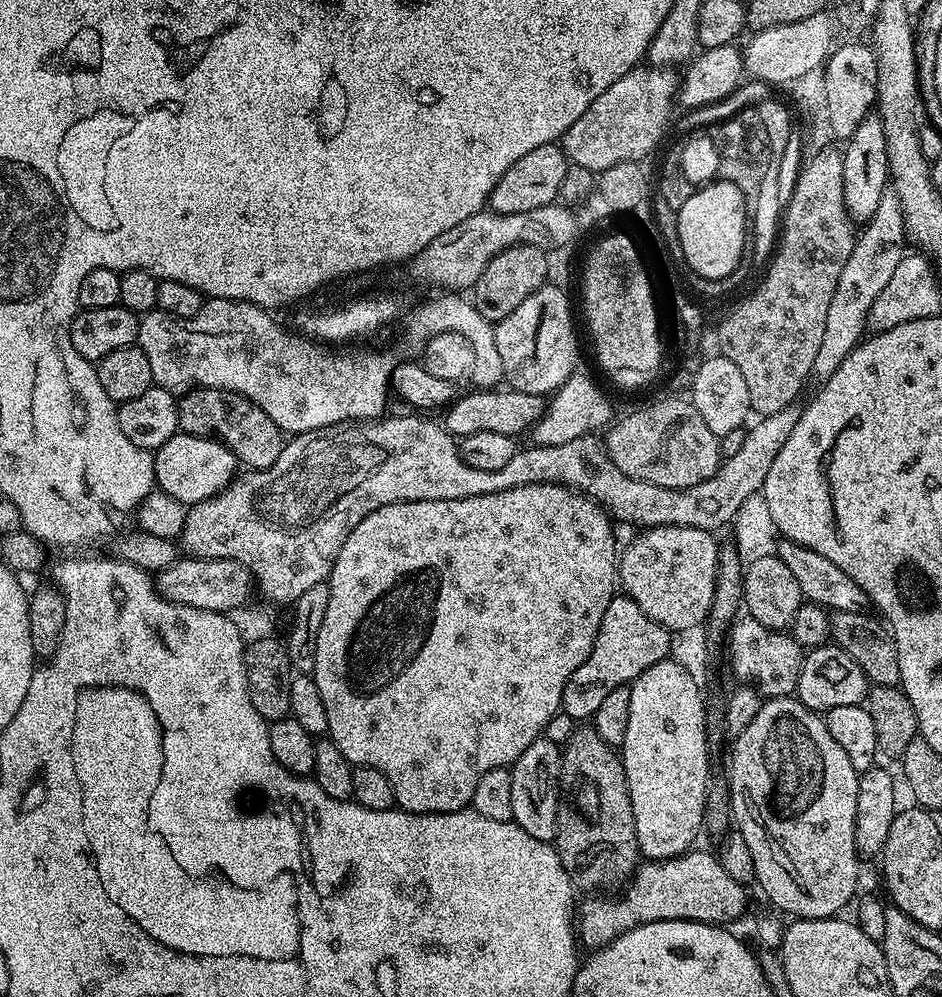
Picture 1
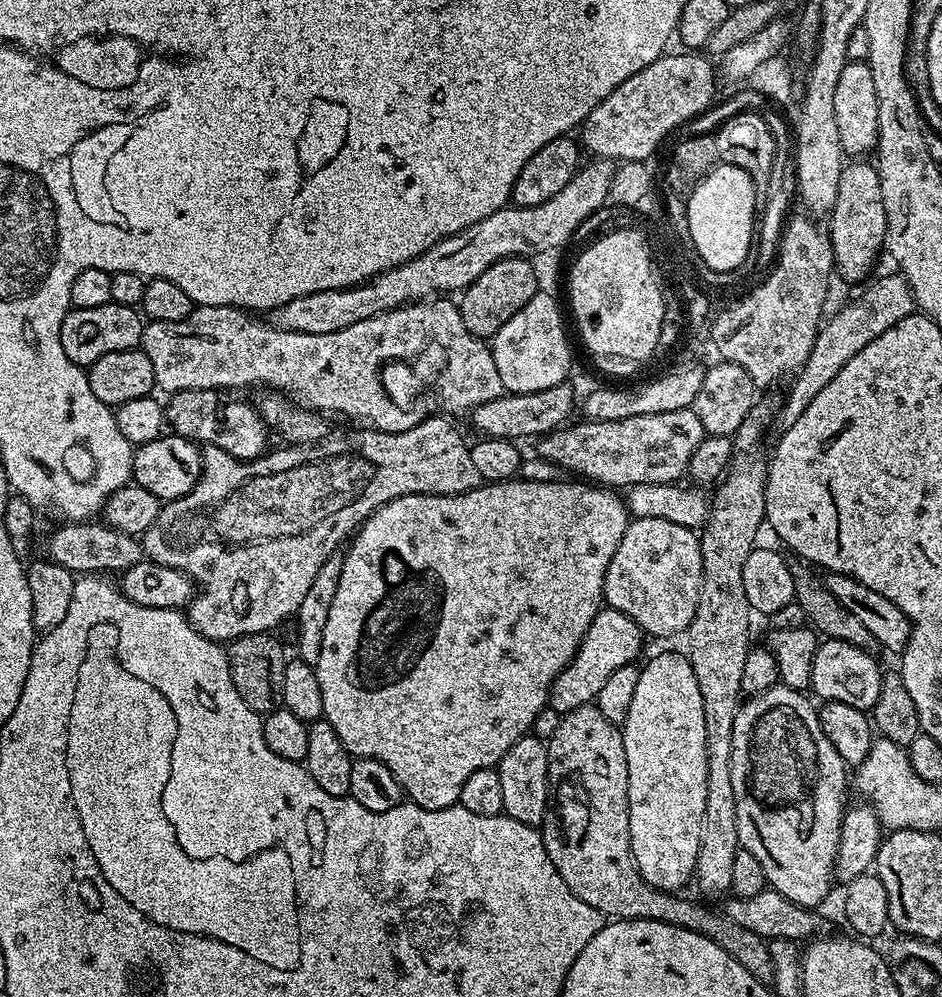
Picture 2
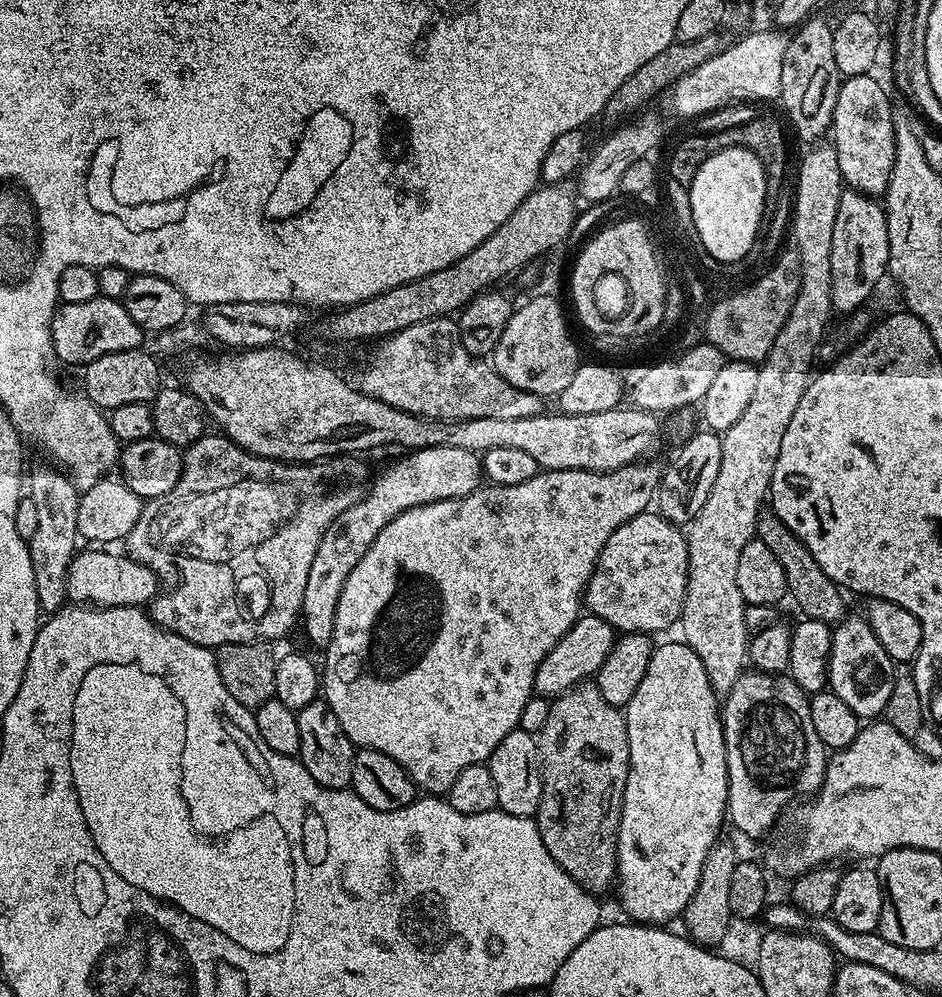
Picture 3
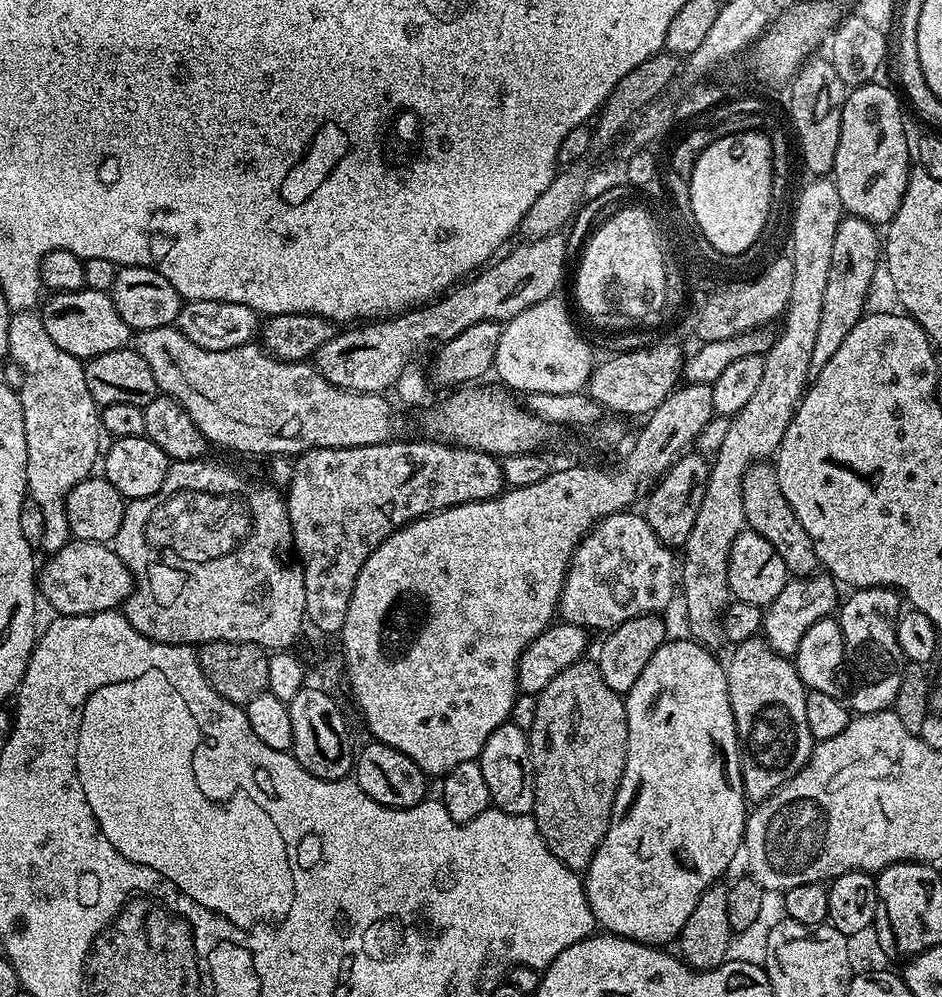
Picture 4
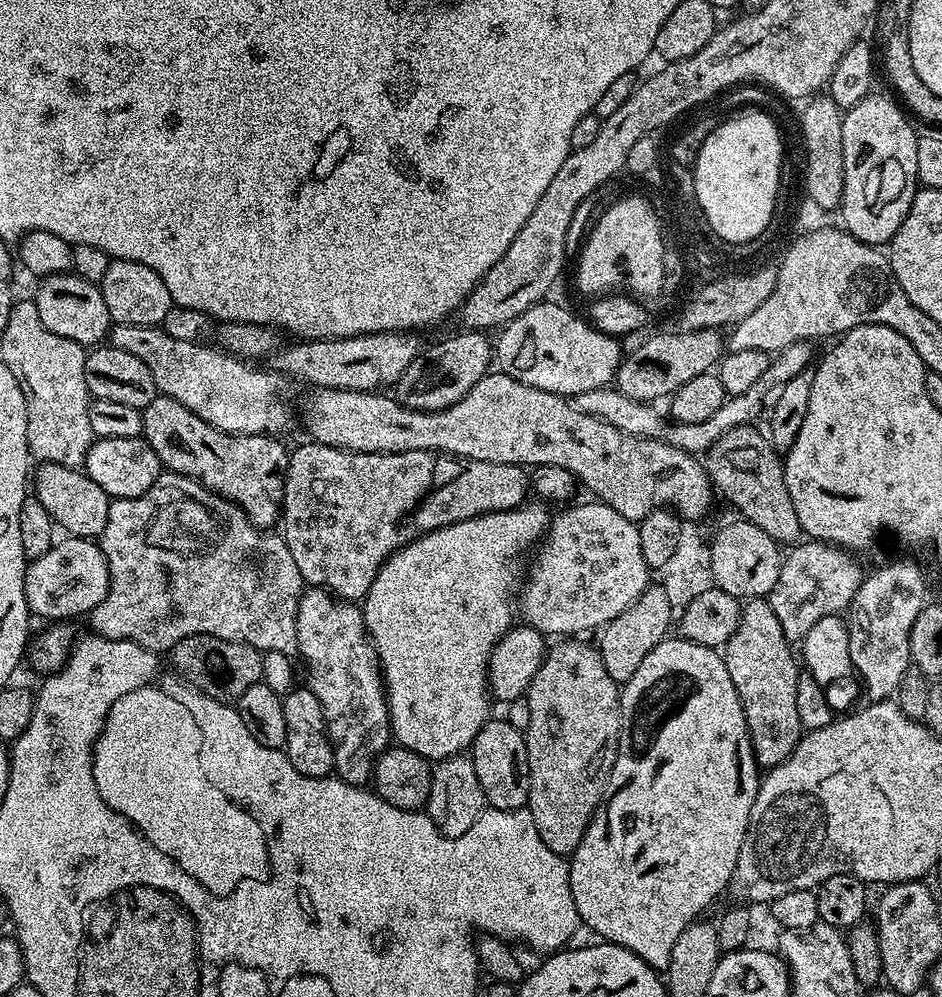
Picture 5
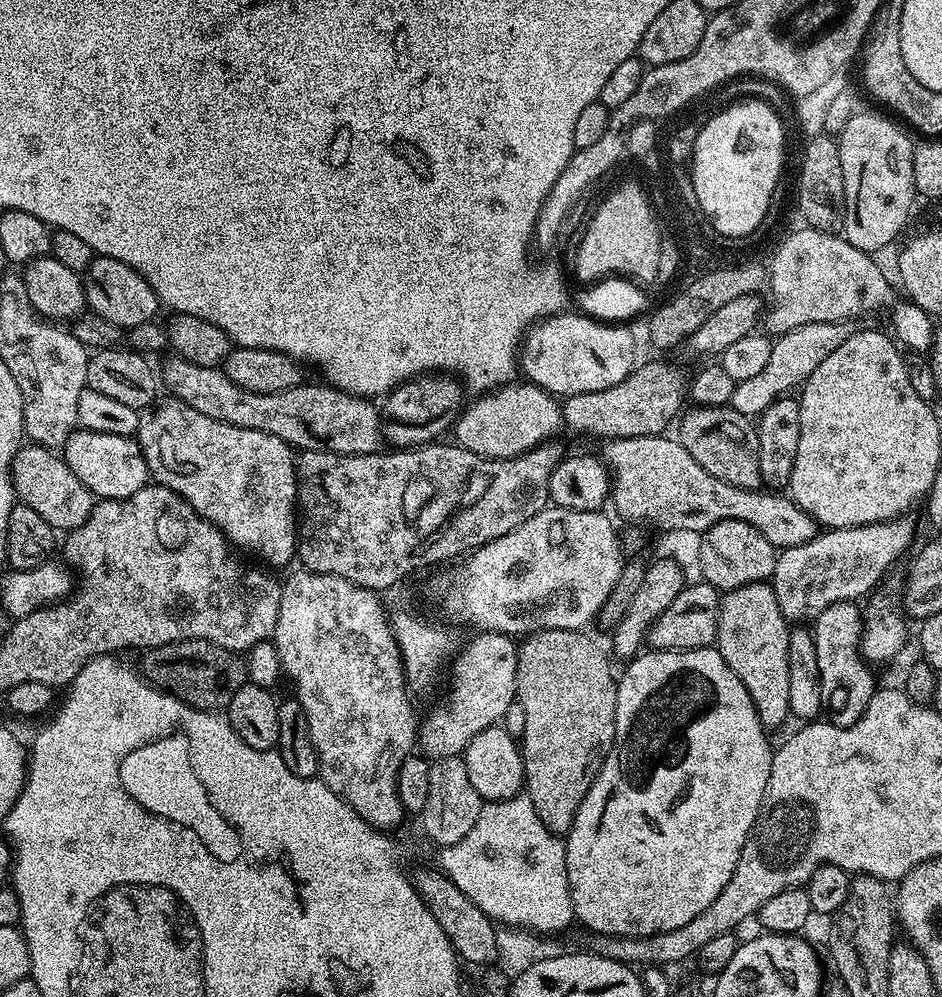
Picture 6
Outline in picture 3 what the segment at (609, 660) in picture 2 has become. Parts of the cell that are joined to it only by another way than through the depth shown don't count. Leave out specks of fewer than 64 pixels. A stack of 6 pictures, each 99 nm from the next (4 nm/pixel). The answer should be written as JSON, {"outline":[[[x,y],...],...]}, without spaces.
{"outline":[[[591,614],[581,615],[580,619],[574,622],[574,626],[570,626],[567,634],[557,642],[554,650],[550,650],[546,658],[542,658],[536,671],[535,695],[555,698],[577,684],[591,681],[602,662],[606,662],[606,654],[610,654],[617,635],[616,629],[610,627],[602,618]]]}

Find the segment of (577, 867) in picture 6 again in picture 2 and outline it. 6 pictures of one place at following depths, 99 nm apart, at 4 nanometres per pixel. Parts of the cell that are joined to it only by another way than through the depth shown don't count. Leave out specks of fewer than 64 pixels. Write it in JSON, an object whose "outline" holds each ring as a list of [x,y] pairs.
{"outline":[[[683,651],[660,652],[648,665],[640,668],[638,687],[634,699],[630,701],[630,714],[626,714],[622,725],[624,745],[626,746],[626,766],[628,767],[628,813],[630,814],[630,846],[634,862],[642,878],[652,888],[662,892],[675,893],[684,883],[693,879],[698,858],[698,846],[702,834],[702,814],[706,814],[706,718],[702,715],[702,690],[698,690],[698,678],[694,678],[692,664]]]}

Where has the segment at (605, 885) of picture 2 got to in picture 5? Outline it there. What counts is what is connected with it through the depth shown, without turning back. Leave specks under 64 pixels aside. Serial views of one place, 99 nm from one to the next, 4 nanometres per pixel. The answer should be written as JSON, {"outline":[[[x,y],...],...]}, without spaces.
{"outline":[[[564,638],[547,649],[542,666],[538,674],[530,682],[526,699],[530,702],[530,726],[524,731],[524,741],[526,742],[526,754],[530,762],[530,790],[528,791],[528,802],[526,810],[534,818],[534,826],[538,826],[538,838],[554,850],[554,854],[568,858],[571,857],[572,851],[582,842],[586,834],[588,824],[592,821],[592,815],[596,813],[597,808],[601,807],[604,800],[604,790],[608,787],[608,779],[612,773],[612,767],[616,761],[616,751],[620,745],[620,694],[621,685],[617,684],[610,674],[606,674],[606,666],[602,663],[599,647],[583,644],[580,638]]]}

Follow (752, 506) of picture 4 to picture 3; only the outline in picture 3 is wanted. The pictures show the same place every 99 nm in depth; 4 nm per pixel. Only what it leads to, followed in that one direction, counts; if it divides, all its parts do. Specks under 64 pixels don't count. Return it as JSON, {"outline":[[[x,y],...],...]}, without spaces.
{"outline":[[[768,510],[761,515],[760,521],[756,523],[755,539],[764,543],[774,553],[774,558],[778,558],[778,562],[786,574],[787,595],[796,599],[797,606],[804,611],[803,615],[807,619],[821,620],[830,626],[844,619],[846,615],[845,593],[824,573],[822,566],[818,566],[818,562],[814,562],[814,554],[810,554],[810,550],[806,550],[806,546],[788,529],[786,522],[782,522],[776,517],[775,512]]]}

